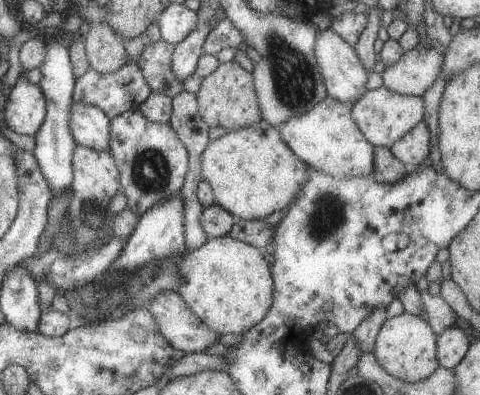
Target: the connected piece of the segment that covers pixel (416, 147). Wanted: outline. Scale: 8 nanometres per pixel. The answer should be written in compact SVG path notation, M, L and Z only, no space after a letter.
M422 121L392 143L389 150L404 165L420 165L428 161L430 148L429 129Z

